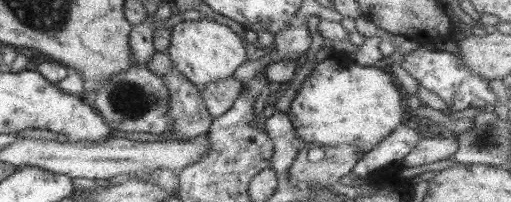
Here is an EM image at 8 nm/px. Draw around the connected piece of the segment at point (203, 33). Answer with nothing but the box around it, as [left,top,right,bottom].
[167,16,247,86]

